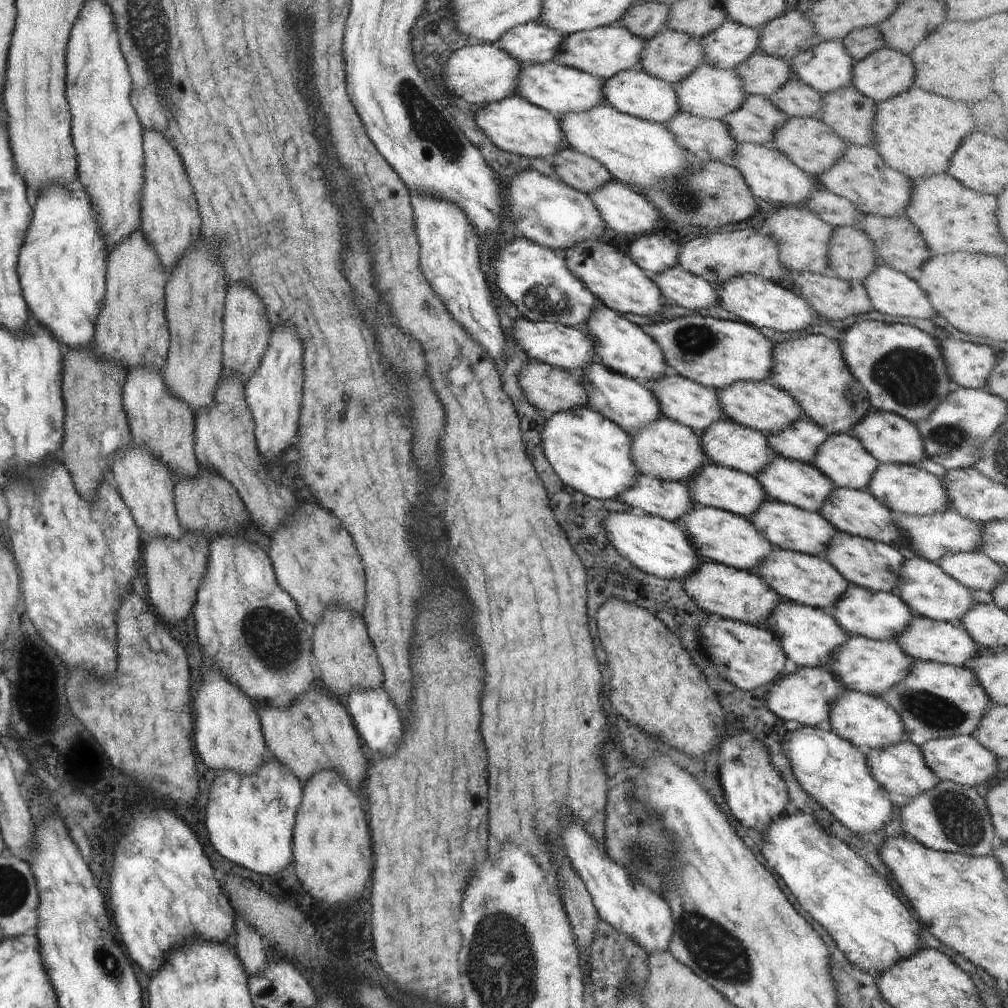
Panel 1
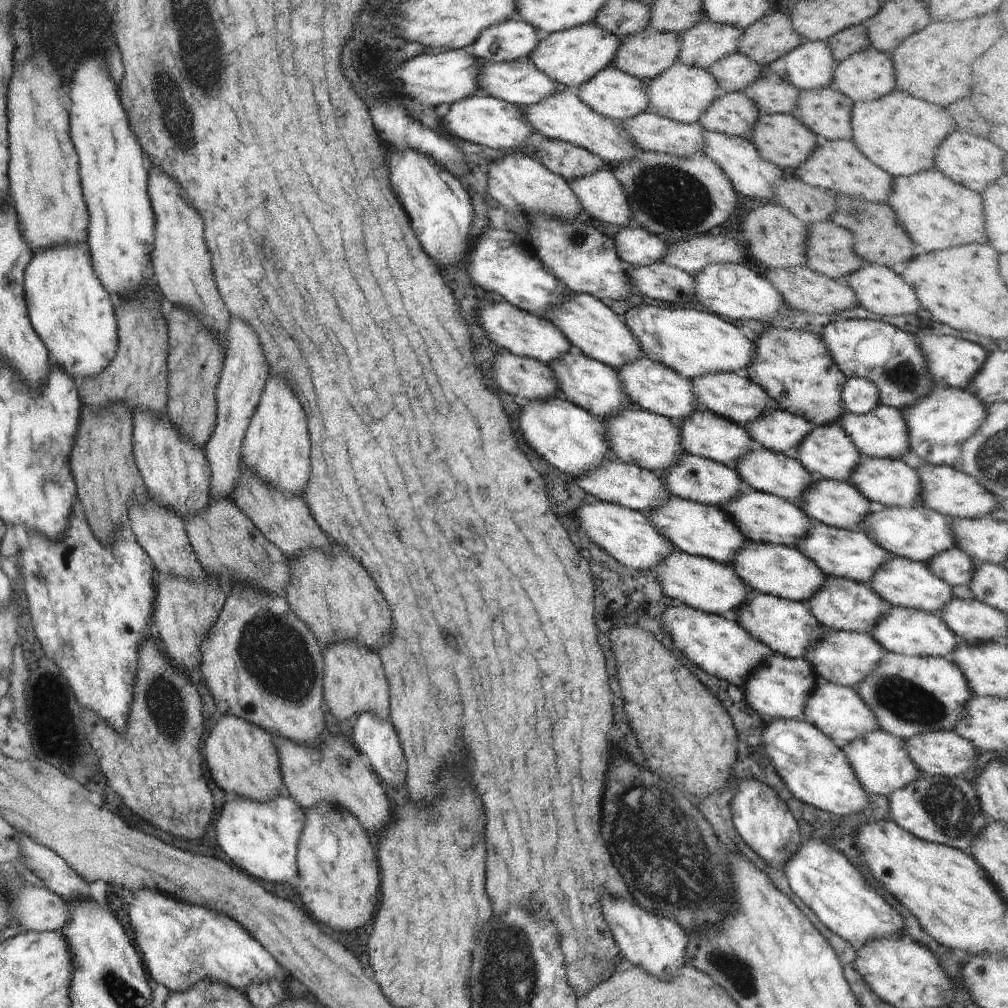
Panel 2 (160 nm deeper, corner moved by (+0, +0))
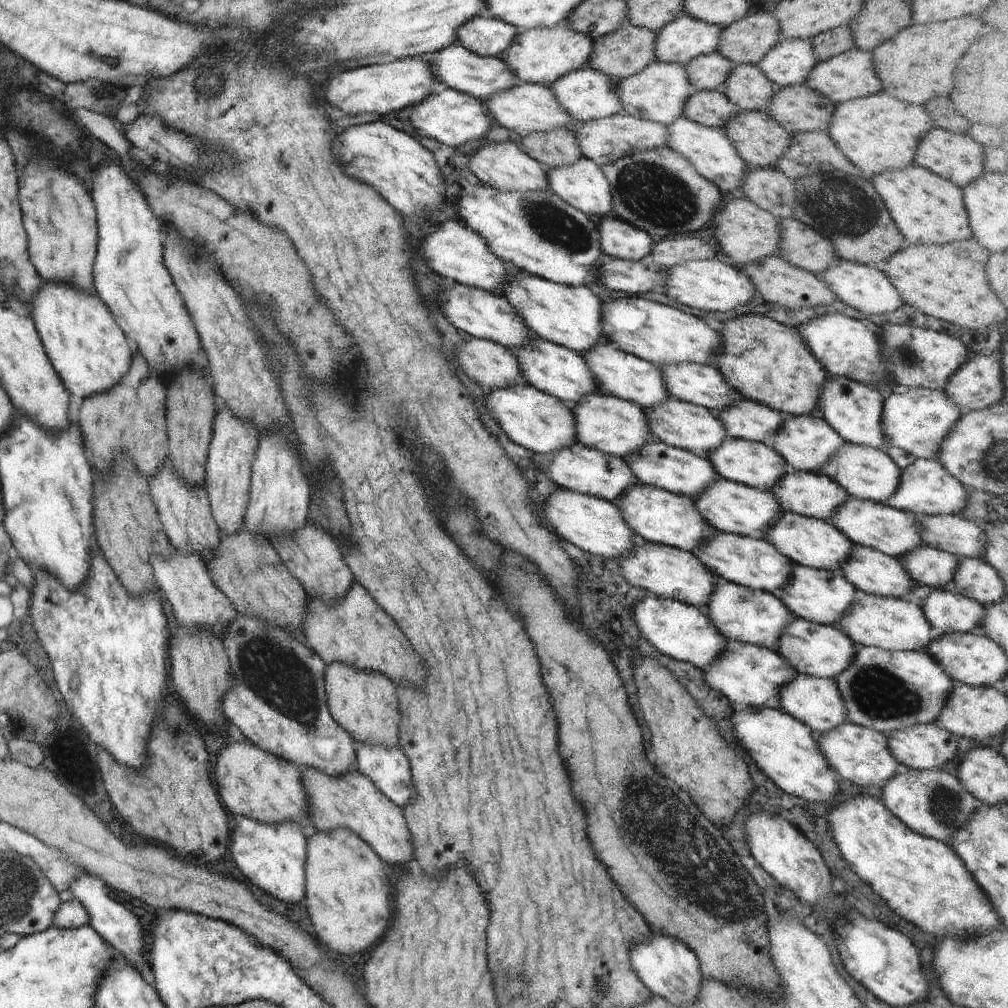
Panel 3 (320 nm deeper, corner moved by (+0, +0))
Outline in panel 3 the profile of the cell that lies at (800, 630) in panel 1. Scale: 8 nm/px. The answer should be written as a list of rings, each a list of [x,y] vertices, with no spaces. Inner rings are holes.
[[[718,579],[714,585],[705,613],[726,640],[755,644],[770,650],[777,650],[781,632],[785,631],[785,626],[794,618],[794,614],[771,592],[755,591],[722,579]]]

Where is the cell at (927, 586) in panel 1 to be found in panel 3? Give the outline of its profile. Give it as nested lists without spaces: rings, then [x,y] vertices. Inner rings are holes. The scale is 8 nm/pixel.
[[[858,544],[853,546],[853,554],[849,556],[848,561],[841,564],[840,572],[855,589],[874,596],[911,599],[907,592],[916,583],[898,558]]]

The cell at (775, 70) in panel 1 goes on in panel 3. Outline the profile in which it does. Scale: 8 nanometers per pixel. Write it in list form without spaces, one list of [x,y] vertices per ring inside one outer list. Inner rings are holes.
[[[714,52],[697,56],[682,66],[694,90],[711,91],[722,88],[734,65],[720,53]]]

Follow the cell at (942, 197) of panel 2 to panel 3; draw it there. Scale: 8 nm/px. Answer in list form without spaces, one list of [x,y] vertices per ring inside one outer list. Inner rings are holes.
[[[912,164],[900,170],[892,169],[874,175],[871,183],[908,244],[946,244],[973,236],[964,206],[963,190],[945,177]]]

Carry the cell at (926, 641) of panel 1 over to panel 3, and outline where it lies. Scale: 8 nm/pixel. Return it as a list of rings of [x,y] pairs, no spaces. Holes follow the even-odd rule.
[[[855,590],[853,607],[836,624],[850,640],[865,647],[887,651],[926,651],[934,640],[933,628],[918,601],[908,598],[881,597]]]

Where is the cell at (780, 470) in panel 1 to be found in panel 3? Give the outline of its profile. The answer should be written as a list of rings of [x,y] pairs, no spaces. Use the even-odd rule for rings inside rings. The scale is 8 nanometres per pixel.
[[[725,436],[718,448],[709,452],[709,461],[718,476],[749,487],[770,489],[791,471],[785,460],[768,444]]]

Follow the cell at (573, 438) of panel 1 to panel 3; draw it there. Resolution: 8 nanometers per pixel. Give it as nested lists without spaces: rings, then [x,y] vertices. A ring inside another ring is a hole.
[[[520,381],[510,387],[488,389],[483,398],[488,413],[502,426],[514,444],[541,455],[550,455],[576,442],[574,415],[559,398]]]

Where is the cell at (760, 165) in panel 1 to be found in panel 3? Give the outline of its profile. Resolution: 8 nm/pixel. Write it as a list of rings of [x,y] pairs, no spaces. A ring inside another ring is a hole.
[[[684,115],[667,124],[667,128],[669,129],[669,139],[666,139],[666,147],[689,160],[695,171],[715,184],[720,193],[740,191],[741,182],[750,168],[740,158],[722,129],[702,126],[687,119]]]

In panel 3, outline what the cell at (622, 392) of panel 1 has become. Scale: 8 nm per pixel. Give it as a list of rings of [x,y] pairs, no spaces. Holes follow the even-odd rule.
[[[535,335],[529,343],[515,348],[512,352],[519,362],[524,382],[559,398],[570,410],[572,407],[576,408],[580,399],[584,399],[586,395],[597,390],[595,378],[591,375],[585,358],[580,352],[564,348]]]

